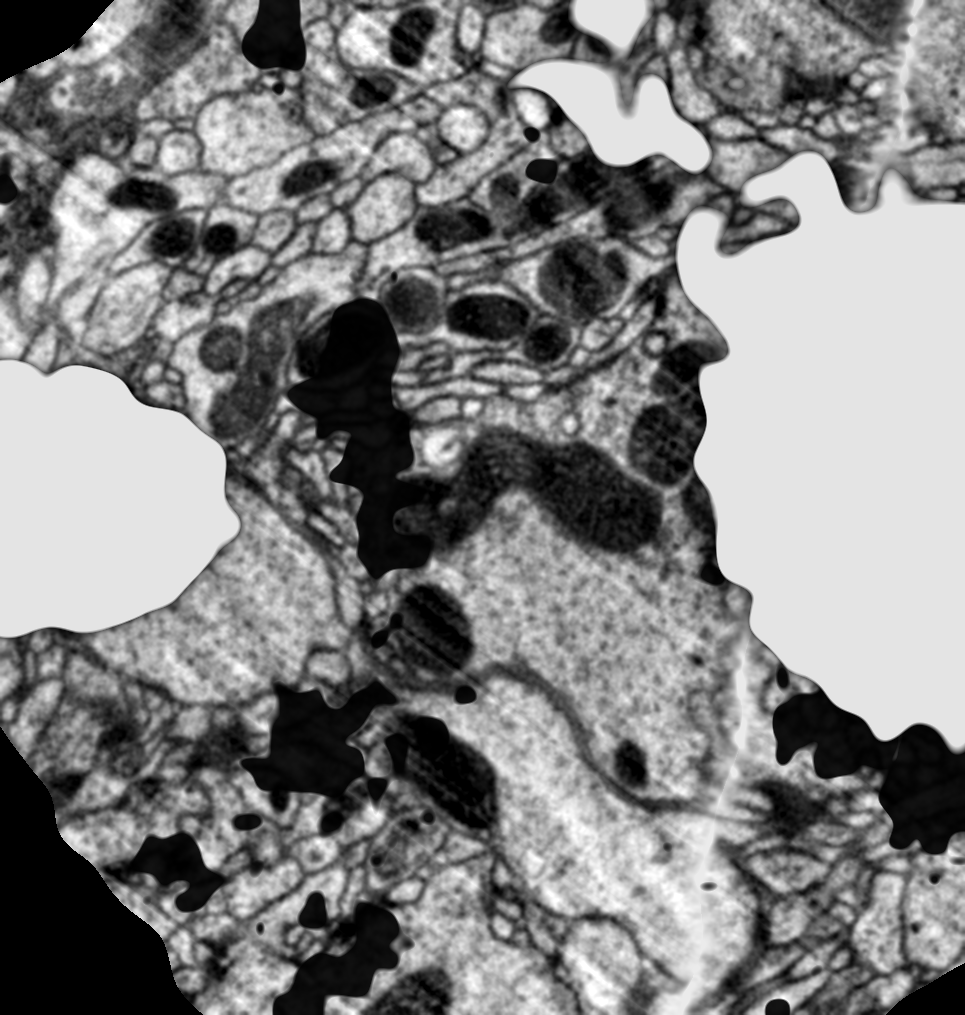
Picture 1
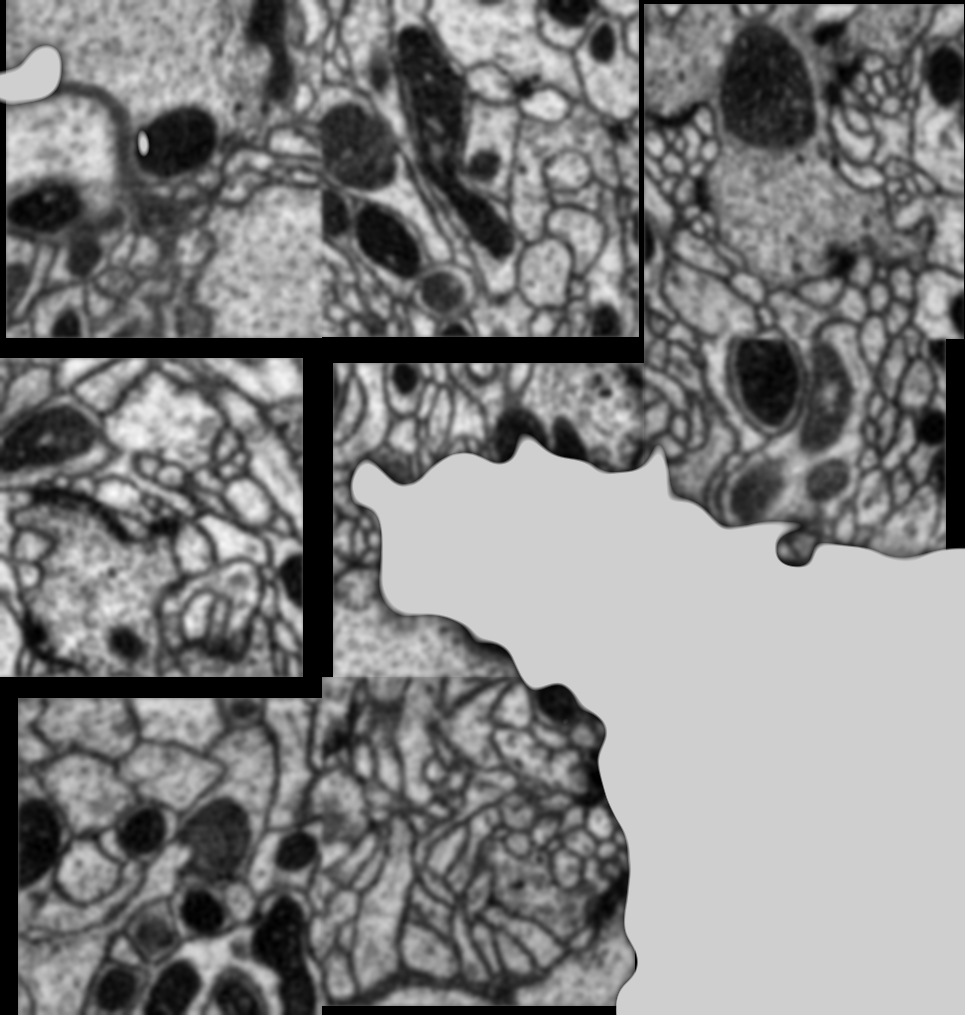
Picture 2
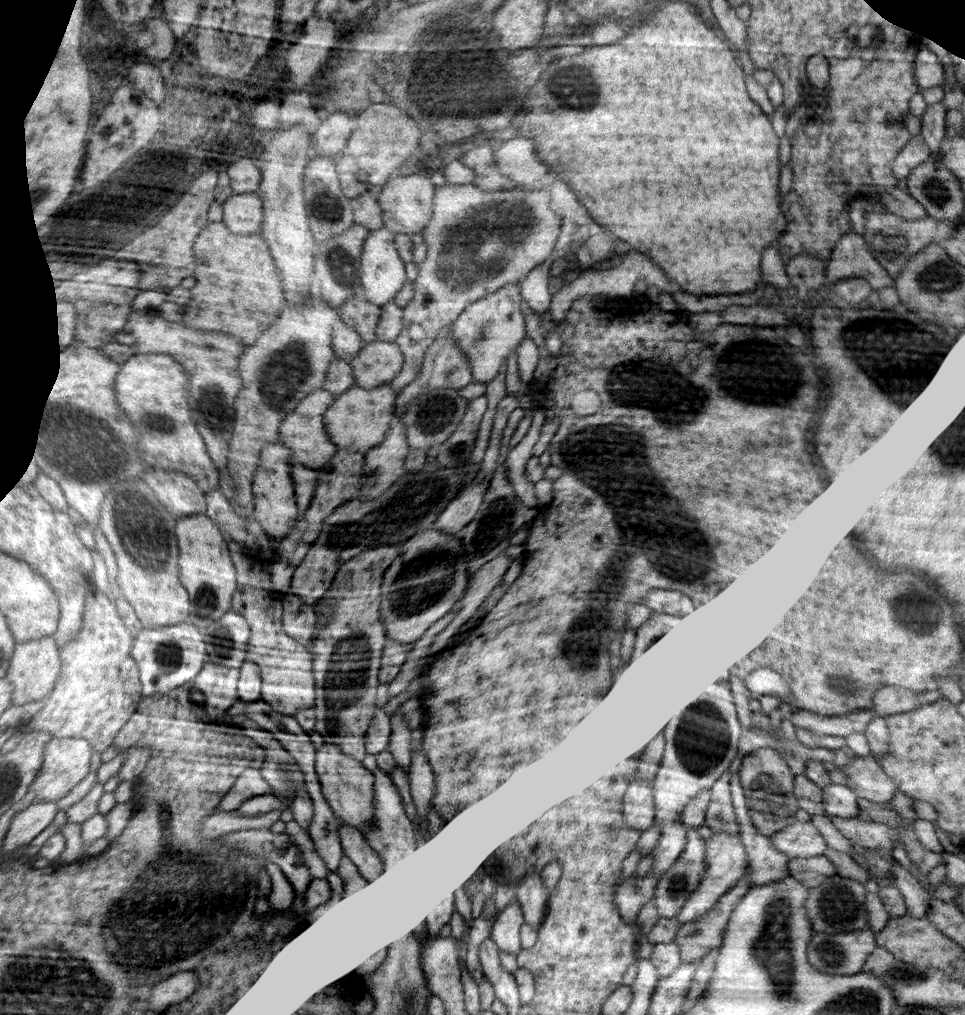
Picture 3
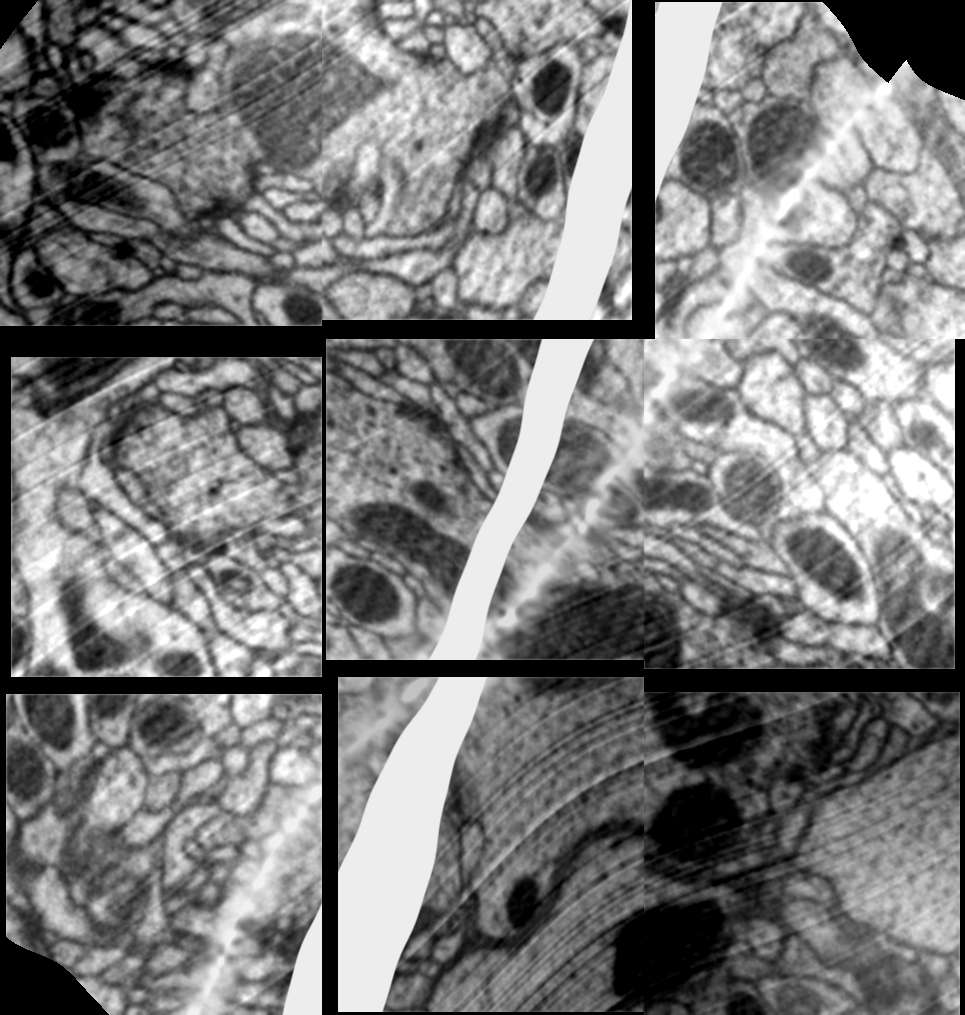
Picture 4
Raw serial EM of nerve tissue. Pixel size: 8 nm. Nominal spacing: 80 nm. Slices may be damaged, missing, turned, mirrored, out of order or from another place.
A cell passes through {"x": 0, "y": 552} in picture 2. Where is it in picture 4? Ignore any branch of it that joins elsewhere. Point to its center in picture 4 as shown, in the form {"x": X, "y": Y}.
{"x": 99, "y": 480}

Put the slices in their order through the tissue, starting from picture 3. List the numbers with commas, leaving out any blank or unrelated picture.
3, 4, 1, 2

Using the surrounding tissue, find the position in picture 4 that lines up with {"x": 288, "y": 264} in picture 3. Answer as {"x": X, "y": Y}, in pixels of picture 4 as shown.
{"x": 926, "y": 371}

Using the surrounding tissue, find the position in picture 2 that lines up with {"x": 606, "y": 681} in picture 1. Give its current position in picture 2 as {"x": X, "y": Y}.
{"x": 76, "y": 37}

